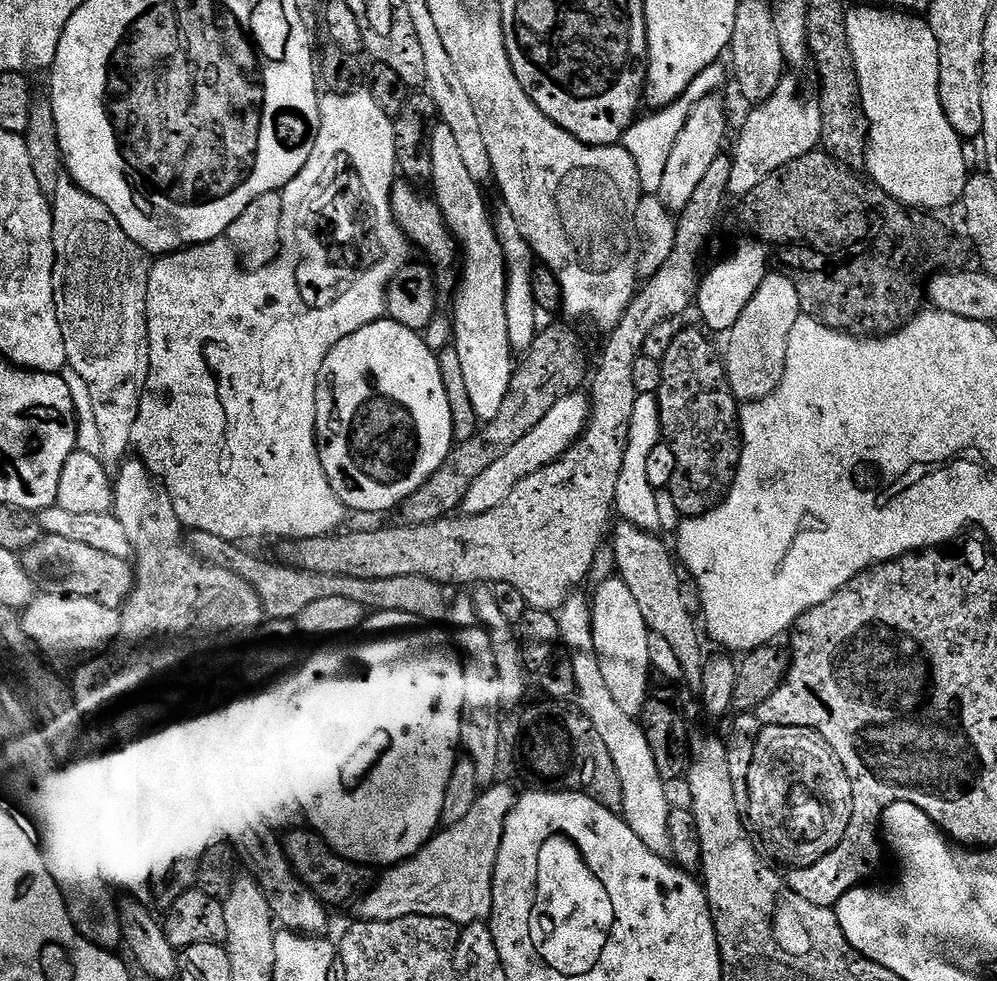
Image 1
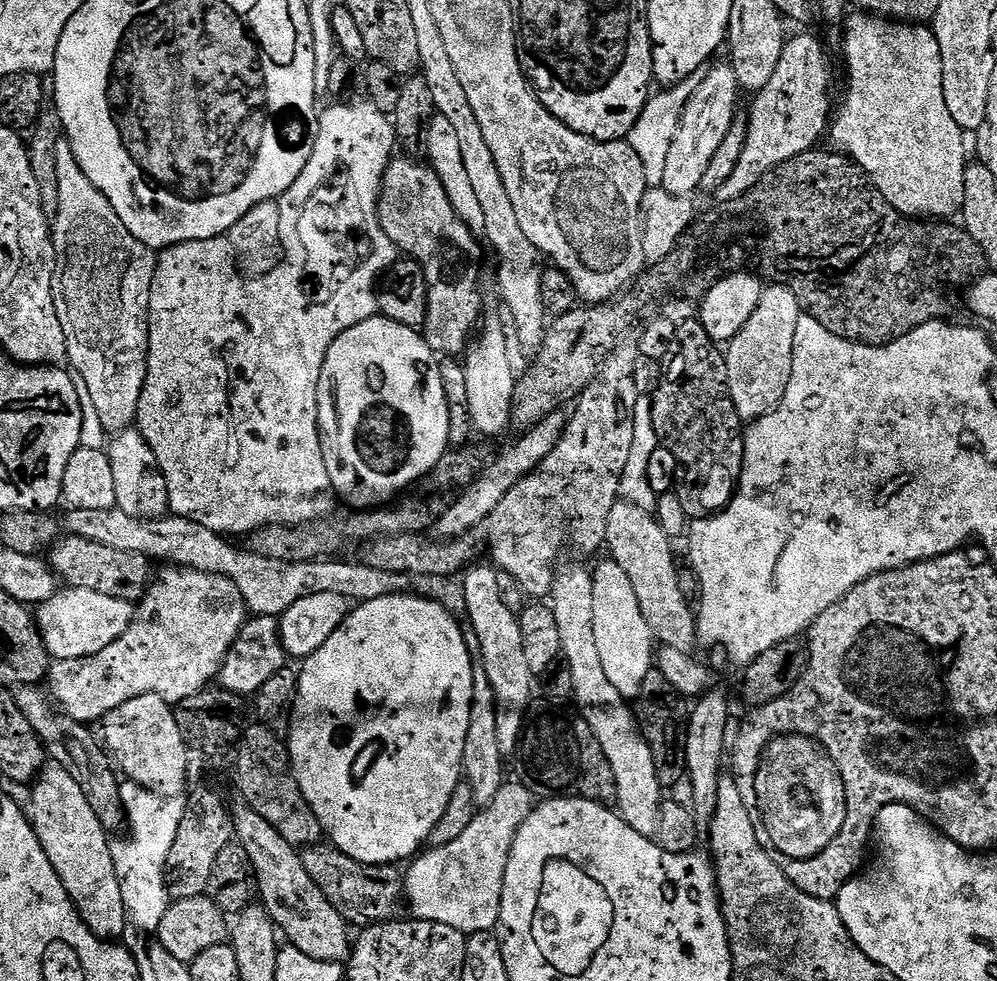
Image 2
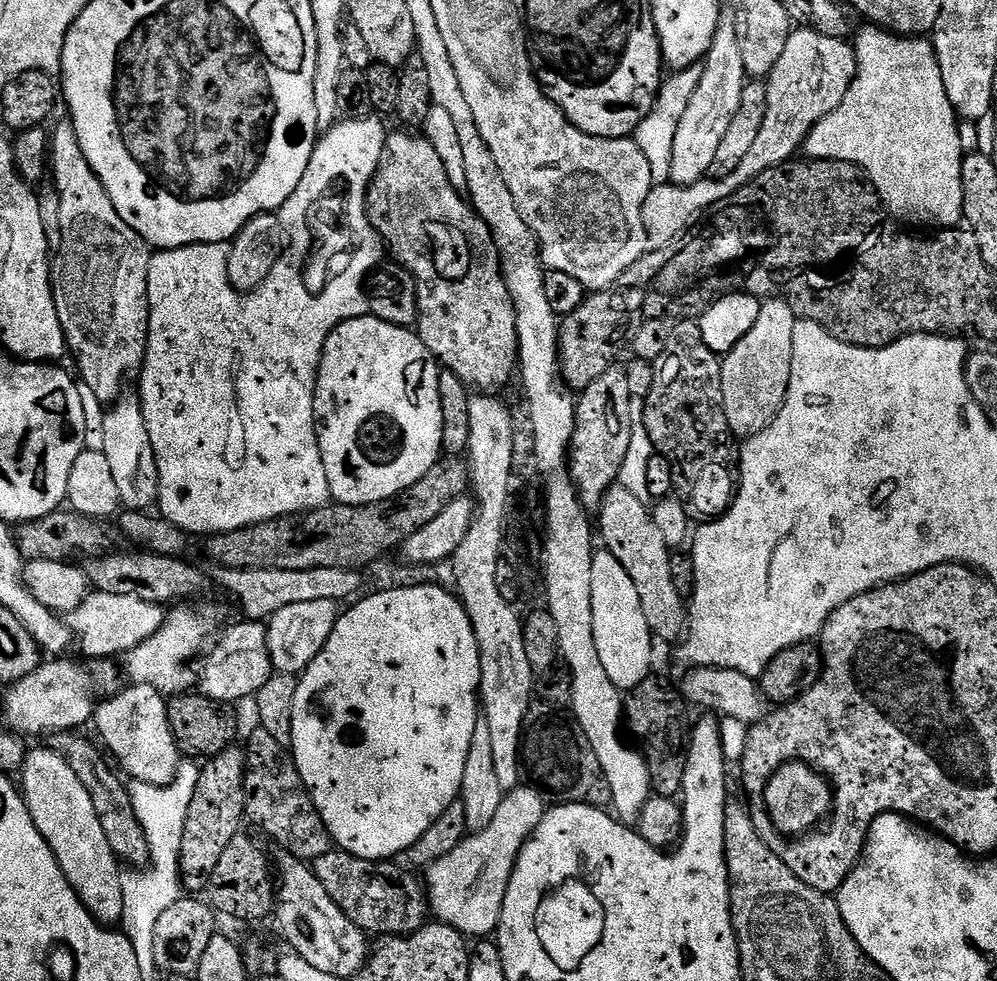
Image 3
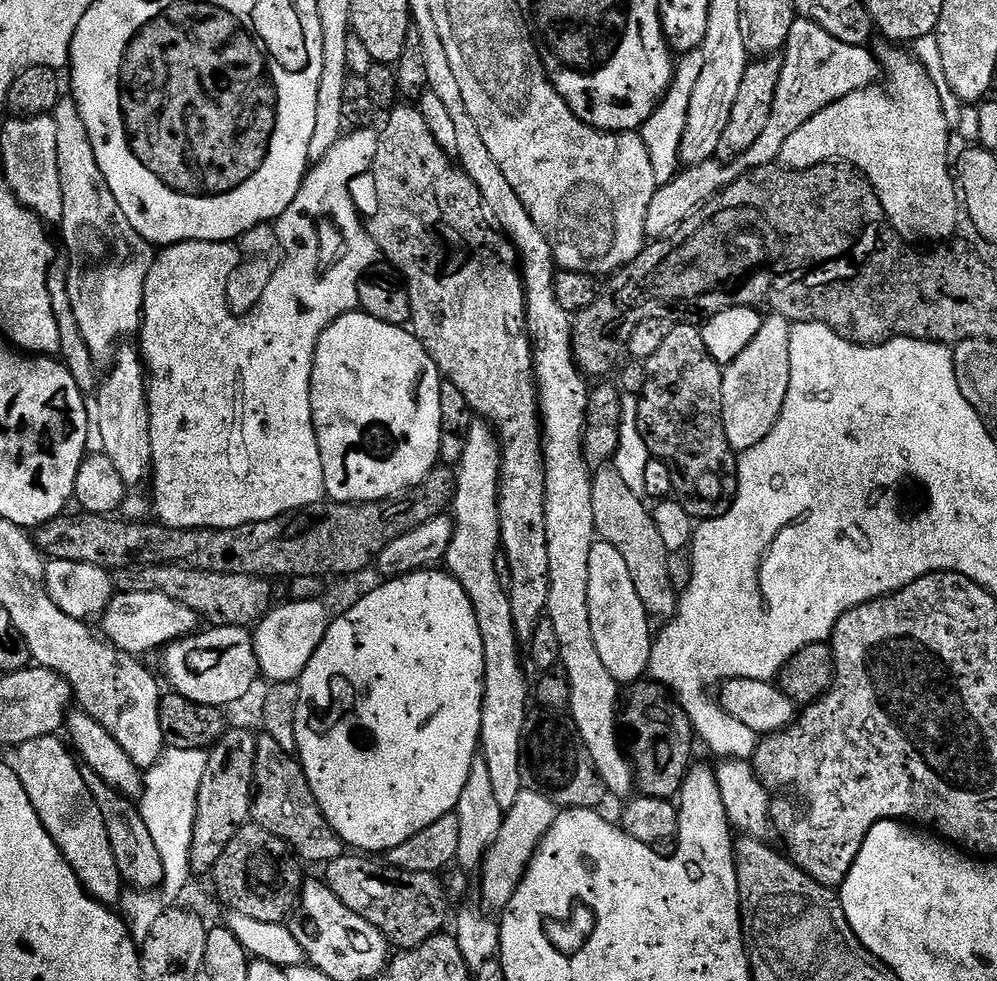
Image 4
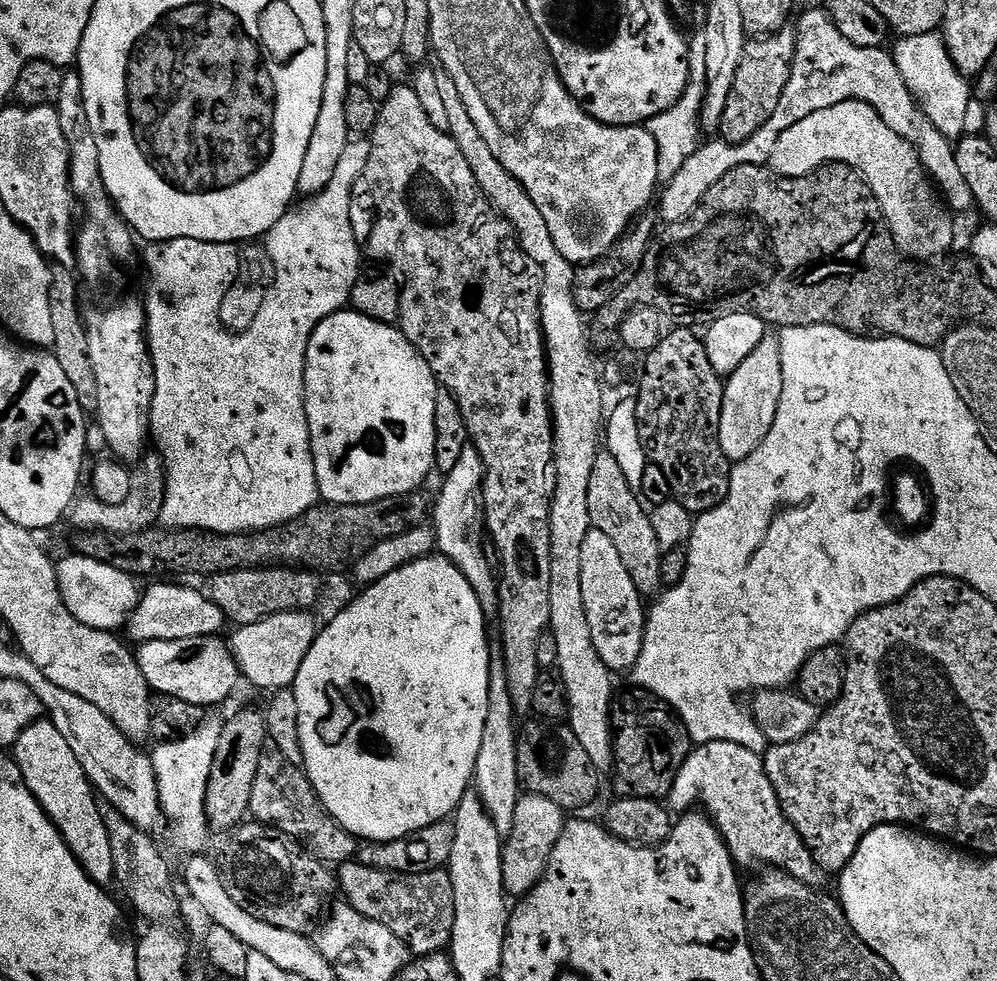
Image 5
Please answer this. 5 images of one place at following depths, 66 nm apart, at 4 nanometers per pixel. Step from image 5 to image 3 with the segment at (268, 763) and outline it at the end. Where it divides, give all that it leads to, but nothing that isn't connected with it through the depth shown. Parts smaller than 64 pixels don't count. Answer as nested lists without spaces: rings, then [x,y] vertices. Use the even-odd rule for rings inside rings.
[[[253,728],[246,743],[244,767],[244,810],[247,819],[253,820],[277,844],[277,849],[289,852],[291,856],[305,862],[315,862],[322,858],[322,854],[333,851],[332,836],[326,830],[312,796],[302,782],[302,774],[289,745],[277,742],[265,728]]]

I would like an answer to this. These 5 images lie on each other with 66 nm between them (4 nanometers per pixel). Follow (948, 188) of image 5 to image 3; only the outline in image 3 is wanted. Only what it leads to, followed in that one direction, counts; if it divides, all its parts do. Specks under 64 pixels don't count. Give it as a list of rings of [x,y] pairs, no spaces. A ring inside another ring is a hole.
[[[797,27],[790,34],[786,42],[786,50],[782,50],[782,58],[778,58],[778,66],[768,77],[766,83],[768,93],[766,94],[766,118],[762,118],[762,131],[754,142],[750,154],[734,174],[726,174],[719,178],[705,178],[693,184],[658,184],[652,187],[650,194],[646,194],[646,202],[642,206],[642,222],[646,226],[646,238],[649,249],[665,248],[670,246],[681,236],[685,236],[690,229],[696,227],[704,219],[709,208],[718,202],[730,198],[742,186],[746,186],[749,180],[758,178],[766,170],[778,167],[779,164],[789,163],[803,149],[804,140],[810,134],[810,130],[830,110],[834,110],[846,98],[846,90],[851,86],[852,80],[856,77],[856,49],[848,40],[838,38],[826,38],[826,34],[818,34],[809,28]]]

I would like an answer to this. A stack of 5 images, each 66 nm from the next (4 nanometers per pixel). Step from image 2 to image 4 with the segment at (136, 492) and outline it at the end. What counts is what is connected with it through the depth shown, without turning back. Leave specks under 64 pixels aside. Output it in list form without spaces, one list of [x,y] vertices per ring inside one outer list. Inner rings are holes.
[[[117,347],[115,357],[107,369],[108,377],[101,379],[95,393],[94,428],[100,431],[103,455],[114,462],[122,474],[125,489],[136,490],[144,479],[149,479],[153,467],[150,446],[150,414],[148,413],[148,377],[141,353],[132,348]]]

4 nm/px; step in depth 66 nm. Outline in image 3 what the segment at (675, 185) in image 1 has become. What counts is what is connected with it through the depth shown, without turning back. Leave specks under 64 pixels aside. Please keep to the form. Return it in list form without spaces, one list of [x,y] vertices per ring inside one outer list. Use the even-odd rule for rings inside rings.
[[[721,11],[720,25],[699,74],[700,81],[690,98],[690,106],[686,106],[686,114],[682,114],[674,134],[674,154],[670,160],[670,180],[673,184],[693,184],[711,173],[714,154],[718,154],[718,146],[734,114],[738,114],[746,73],[742,66],[742,49],[738,46],[735,12]]]

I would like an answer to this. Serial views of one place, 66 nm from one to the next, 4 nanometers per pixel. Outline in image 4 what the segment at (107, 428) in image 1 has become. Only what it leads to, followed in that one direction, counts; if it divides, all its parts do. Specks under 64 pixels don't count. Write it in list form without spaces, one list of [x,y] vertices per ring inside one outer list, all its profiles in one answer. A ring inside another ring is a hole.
[[[61,95],[50,115],[58,133],[58,178],[62,182],[64,203],[58,231],[64,235],[64,248],[68,251],[70,306],[90,354],[97,365],[108,366],[123,341],[120,339],[141,331],[146,278],[156,260],[156,252],[130,226],[130,218],[122,214],[122,206],[118,206],[114,190],[110,190],[106,174],[102,174],[102,166],[94,158],[90,130],[86,130],[73,96]]]

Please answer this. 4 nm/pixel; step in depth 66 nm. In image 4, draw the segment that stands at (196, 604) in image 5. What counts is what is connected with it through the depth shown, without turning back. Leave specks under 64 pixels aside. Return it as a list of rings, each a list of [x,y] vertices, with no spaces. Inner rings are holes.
[[[121,592],[113,595],[102,617],[103,635],[115,648],[137,658],[143,657],[143,652],[163,649],[173,640],[193,635],[198,628],[196,622],[198,615],[190,606],[174,602],[174,598],[166,598],[166,594],[153,592]]]

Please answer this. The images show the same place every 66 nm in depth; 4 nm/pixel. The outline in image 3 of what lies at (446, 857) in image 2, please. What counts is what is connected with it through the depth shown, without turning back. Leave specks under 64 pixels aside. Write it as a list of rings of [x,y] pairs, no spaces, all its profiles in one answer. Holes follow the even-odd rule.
[[[517,786],[505,791],[502,806],[498,806],[498,814],[494,814],[490,826],[465,836],[462,843],[446,854],[446,858],[438,858],[438,862],[428,865],[426,891],[431,915],[441,924],[451,924],[465,938],[491,937],[500,925],[506,886],[510,886],[518,854],[538,822],[542,822],[545,811],[545,797],[537,789]]]

